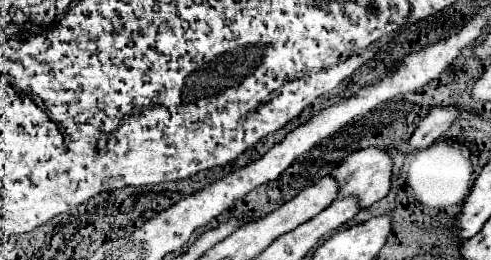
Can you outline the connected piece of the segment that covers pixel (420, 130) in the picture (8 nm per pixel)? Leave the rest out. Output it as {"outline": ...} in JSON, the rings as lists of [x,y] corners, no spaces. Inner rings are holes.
{"outline":[[[433,108],[415,128],[415,132],[409,138],[411,150],[423,150],[429,148],[437,138],[461,116],[457,108]]]}

